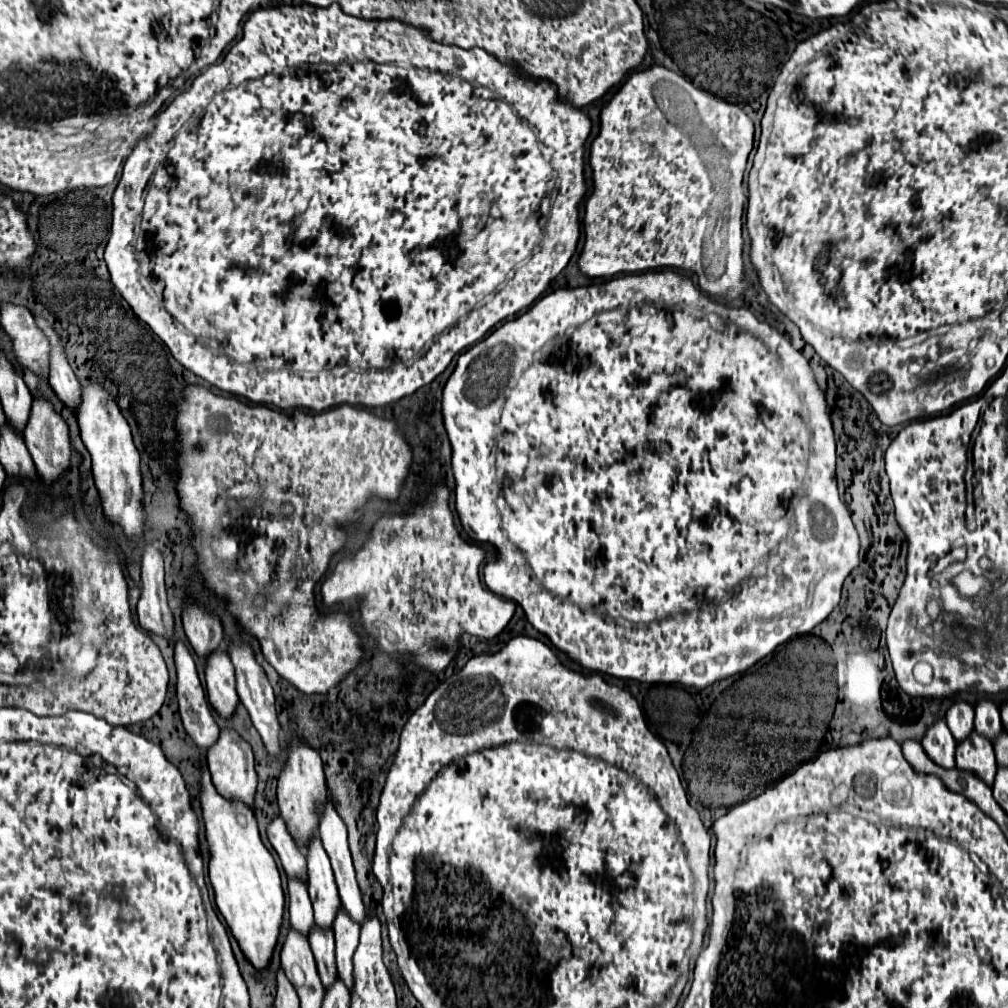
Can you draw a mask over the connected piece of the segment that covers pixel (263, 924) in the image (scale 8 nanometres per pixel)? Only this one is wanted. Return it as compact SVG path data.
M203 751L199 757L199 771L201 771L199 801L205 823L205 839L211 853L209 881L215 891L215 903L221 915L225 917L233 937L239 941L245 957L257 969L263 969L271 959L283 919L285 895L281 889L279 869L273 855L259 837L257 821L253 817L251 807L245 805L243 801L227 799L215 789Z

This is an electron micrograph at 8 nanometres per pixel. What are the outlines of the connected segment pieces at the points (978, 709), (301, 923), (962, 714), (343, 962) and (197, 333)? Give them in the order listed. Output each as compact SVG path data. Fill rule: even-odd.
M983 697L975 703L975 729L981 729L989 741L993 741L993 733L997 733L997 729L1003 729L999 709L991 699Z
M287 877L289 883L289 913L291 913L291 925L297 931L303 931L309 935L309 925L313 925L313 905L307 893L305 881L297 877Z
M953 701L945 713L945 719L953 737L961 741L961 737L973 729L973 707L967 701Z
M339 907L335 921L333 921L333 931L335 931L335 959L337 959L337 971L341 973L341 979L345 985L351 989L353 985L353 949L357 949L359 941L359 925L351 919L351 915Z
M333 3L325 9L311 7L311 5L299 5L299 7L287 5L281 9L255 11L243 25L241 41L237 41L229 49L229 53L223 57L221 63L207 67L207 71L201 73L187 91L183 91L181 95L177 95L173 99L173 103L157 117L155 131L149 137L139 139L133 153L127 157L121 181L113 193L113 225L111 225L109 243L105 247L105 261L107 261L109 273L111 273L113 285L123 295L123 299L131 305L135 315L161 337L161 341L169 347L173 357L185 369L189 369L197 377L209 381L217 389L227 391L227 393L237 395L237 397L245 397L247 401L251 401L255 405L269 405L269 407L277 407L281 411L311 409L315 413L321 413L321 411L327 411L329 407L339 407L339 405L381 407L381 405L399 401L401 397L415 393L423 385L431 383L439 373L443 373L457 353L463 353L465 349L479 343L485 337L485 333L489 329L493 329L497 323L501 323L507 317L517 315L521 309L525 311L545 291L549 281L555 279L565 269L565 265L573 257L577 241L579 241L579 211L577 211L577 207L579 207L579 203L587 191L585 177L583 177L583 153L585 153L585 141L591 133L591 121L577 107L571 107L571 105L557 101L557 89L553 89L553 85L549 85L545 81L531 81L531 79L527 83L525 79L517 77L519 75L517 71L513 71L501 63L497 65L497 63L499 61L495 61L483 49L475 47L471 51L465 51L459 47L435 43L429 39L429 35L423 29L413 29L411 25L401 25L401 21L393 21L393 19L367 21L367 19L357 19L357 17L345 15L337 3ZM151 175L153 175L153 183L151 183L151 189L147 193L147 199L143 199L145 187L147 187Z

